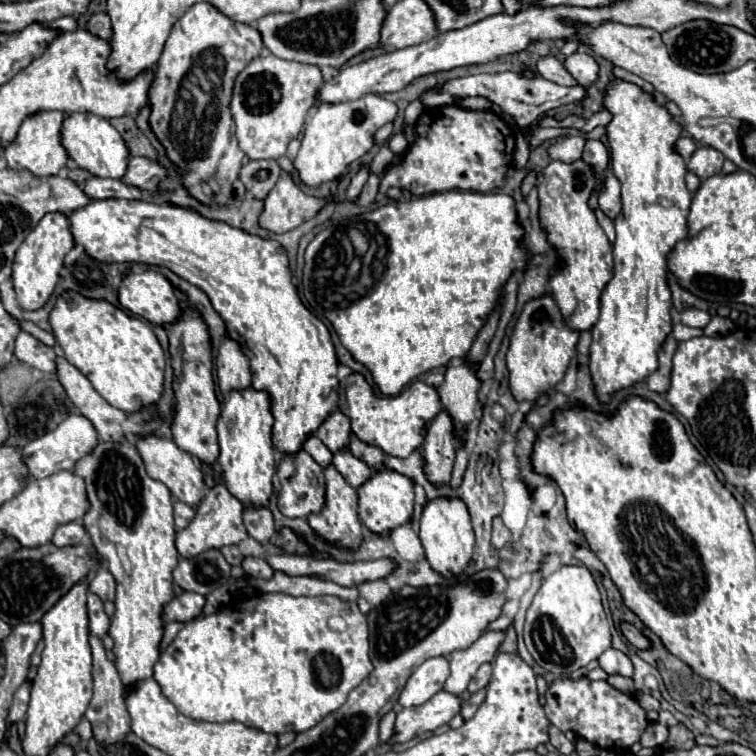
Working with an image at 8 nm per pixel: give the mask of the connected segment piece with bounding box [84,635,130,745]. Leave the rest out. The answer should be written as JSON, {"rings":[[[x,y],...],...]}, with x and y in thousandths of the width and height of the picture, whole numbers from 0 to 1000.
{"rings":[[[119,840],[119,856],[122,856],[122,896],[124,896],[124,922],[114,938],[114,951],[122,956],[124,978],[132,983],[153,983],[153,978],[161,978],[172,967],[172,946],[164,933],[164,914],[161,901],[156,893],[153,880],[140,869],[138,851],[132,843]]]}

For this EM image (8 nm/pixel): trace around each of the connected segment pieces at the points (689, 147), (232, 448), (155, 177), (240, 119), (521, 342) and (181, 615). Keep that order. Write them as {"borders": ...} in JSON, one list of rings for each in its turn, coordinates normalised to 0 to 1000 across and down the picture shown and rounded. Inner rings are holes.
{"borders":[[[[899,181],[894,189],[894,200],[910,213],[915,208],[915,202],[921,200],[921,189],[913,181]]],[[[333,512],[323,517],[307,517],[307,522],[302,522],[296,530],[294,546],[288,554],[291,602],[286,612],[294,620],[294,642],[320,668],[331,668],[336,673],[354,671],[354,660],[360,655],[360,628],[365,626],[362,594],[360,594],[360,581],[357,581],[360,560],[362,554],[357,546],[354,522]],[[302,563],[307,567],[302,567]]],[[[172,208],[169,224],[159,239],[164,245],[185,250],[188,265],[201,267],[205,263],[202,254],[206,251],[206,245],[217,237],[217,231],[220,226],[206,213],[198,213],[193,208]]],[[[365,73],[339,75],[312,102],[307,128],[307,155],[312,163],[312,184],[331,210],[368,210],[378,205],[384,184],[394,181],[415,126],[423,115],[423,89],[392,81],[376,81]]],[[[720,390],[712,396],[701,396],[693,403],[690,414],[685,417],[680,440],[675,446],[675,462],[669,467],[669,480],[675,491],[675,515],[683,530],[709,533],[709,528],[714,525],[714,517],[733,515],[743,504],[751,488],[762,454],[765,454],[765,438],[749,430],[730,393]]],[[[241,784],[238,790],[230,790],[225,798],[217,800],[214,806],[214,821],[251,821],[257,819],[270,800],[270,790],[259,784]]]]}

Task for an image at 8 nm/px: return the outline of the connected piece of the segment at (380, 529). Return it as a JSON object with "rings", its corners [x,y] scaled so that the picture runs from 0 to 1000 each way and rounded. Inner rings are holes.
{"rings":[[[503,620],[497,623],[476,647],[474,647],[474,681],[476,689],[497,708],[513,708],[524,697],[540,692],[548,679],[548,639],[519,623],[519,620]]]}

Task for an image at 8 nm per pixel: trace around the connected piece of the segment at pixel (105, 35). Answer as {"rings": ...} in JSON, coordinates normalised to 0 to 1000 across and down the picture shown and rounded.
{"rings":[[[127,17],[127,20],[122,20],[122,22],[116,25],[116,30],[114,30],[114,38],[116,38],[122,46],[132,49],[132,52],[146,52],[146,46],[148,46],[146,25],[143,25],[140,17]]]}

